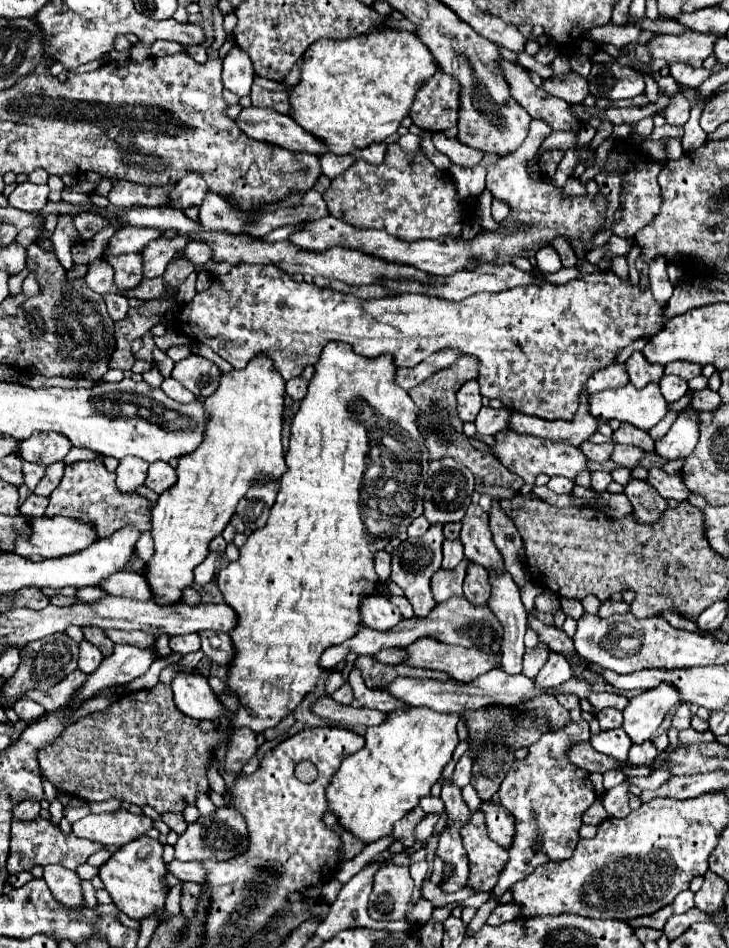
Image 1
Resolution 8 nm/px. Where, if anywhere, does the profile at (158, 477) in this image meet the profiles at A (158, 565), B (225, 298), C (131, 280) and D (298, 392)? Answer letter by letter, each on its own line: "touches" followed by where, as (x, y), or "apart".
A: touches (173, 485)
B: apart
C: apart
D: apart

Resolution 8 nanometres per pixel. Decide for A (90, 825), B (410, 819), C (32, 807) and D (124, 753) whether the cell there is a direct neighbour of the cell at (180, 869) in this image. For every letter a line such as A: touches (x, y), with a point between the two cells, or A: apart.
A: apart
B: apart
C: apart
D: apart

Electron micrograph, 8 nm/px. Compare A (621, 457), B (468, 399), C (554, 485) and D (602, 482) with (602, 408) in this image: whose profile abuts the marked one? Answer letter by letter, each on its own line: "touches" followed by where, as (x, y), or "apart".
A: apart
B: apart
C: apart
D: apart

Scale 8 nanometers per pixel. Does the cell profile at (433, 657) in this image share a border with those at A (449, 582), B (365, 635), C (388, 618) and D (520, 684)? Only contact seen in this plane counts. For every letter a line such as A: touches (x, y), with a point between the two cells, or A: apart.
A: apart
B: touches (452, 644)
C: apart
D: touches (474, 678)

